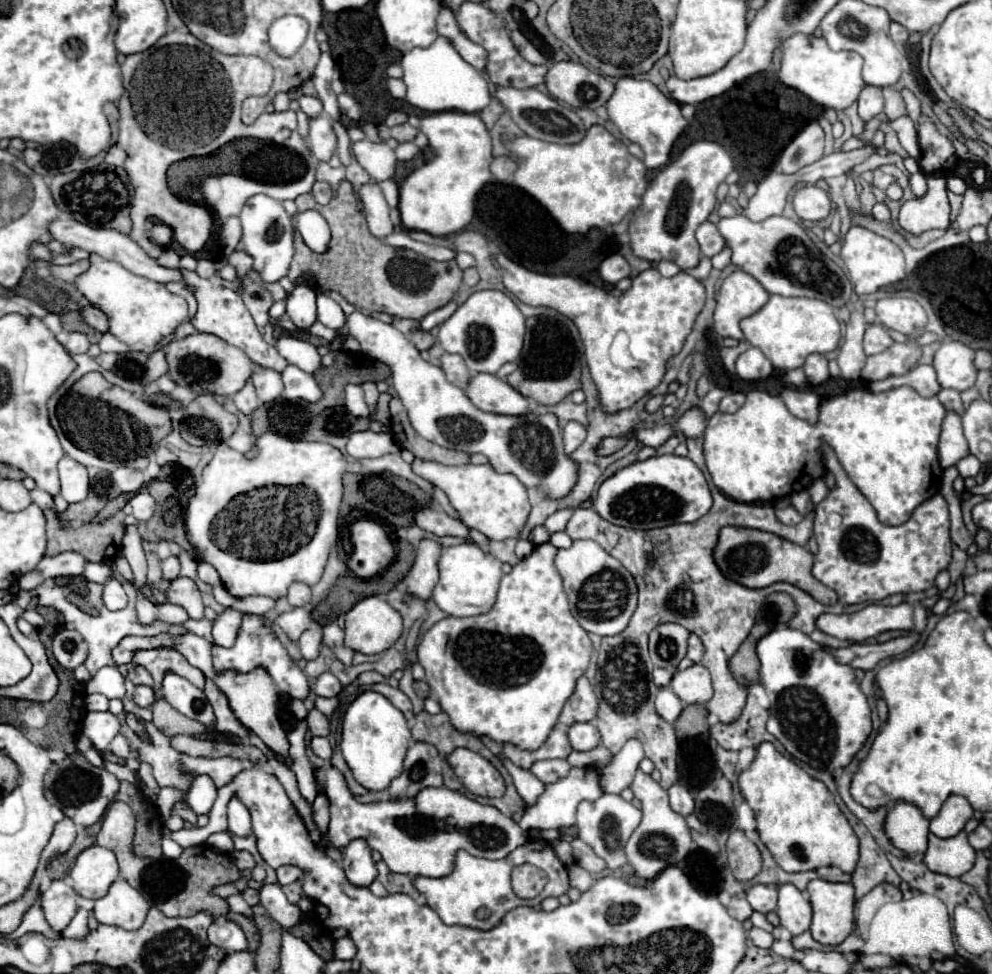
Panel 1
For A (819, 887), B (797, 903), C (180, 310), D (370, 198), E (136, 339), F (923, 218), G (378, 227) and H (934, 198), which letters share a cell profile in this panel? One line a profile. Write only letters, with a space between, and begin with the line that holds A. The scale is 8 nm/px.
A
B
C E
D G
F H

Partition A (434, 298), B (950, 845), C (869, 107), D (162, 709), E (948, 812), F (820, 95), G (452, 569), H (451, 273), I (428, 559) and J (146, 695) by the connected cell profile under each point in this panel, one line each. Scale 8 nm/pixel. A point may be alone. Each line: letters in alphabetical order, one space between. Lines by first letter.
A H
B
C
D
E
F
G
I
J

